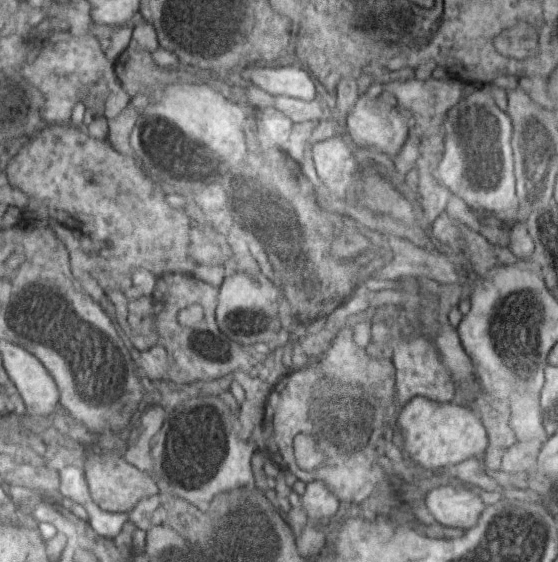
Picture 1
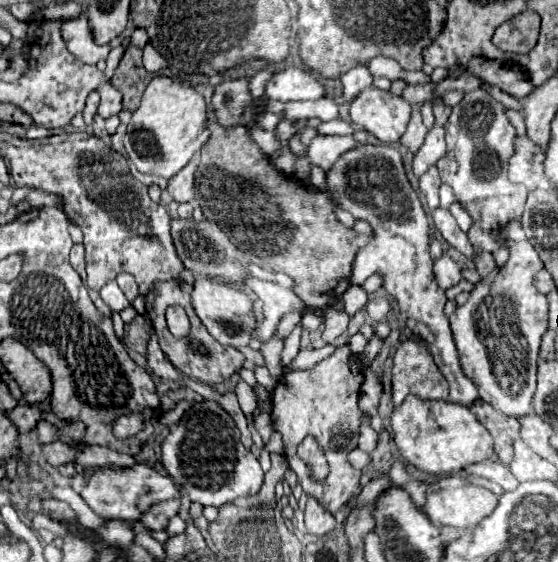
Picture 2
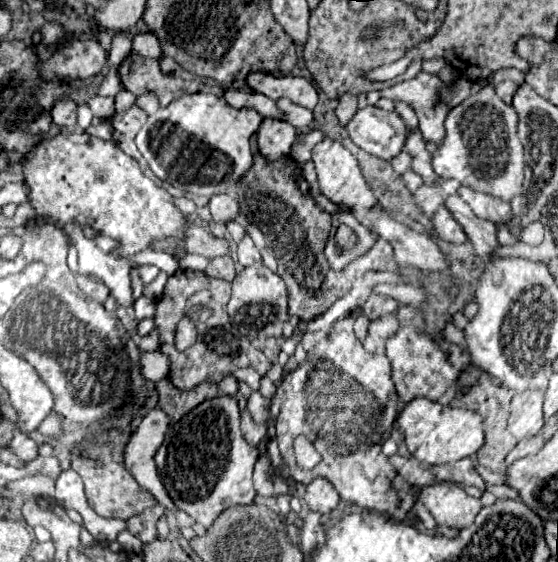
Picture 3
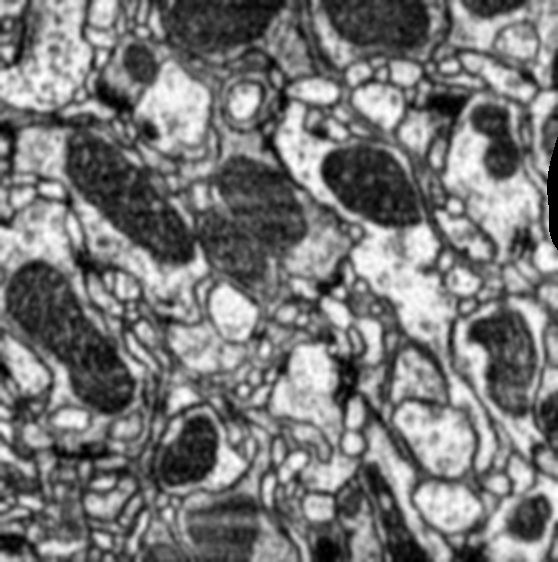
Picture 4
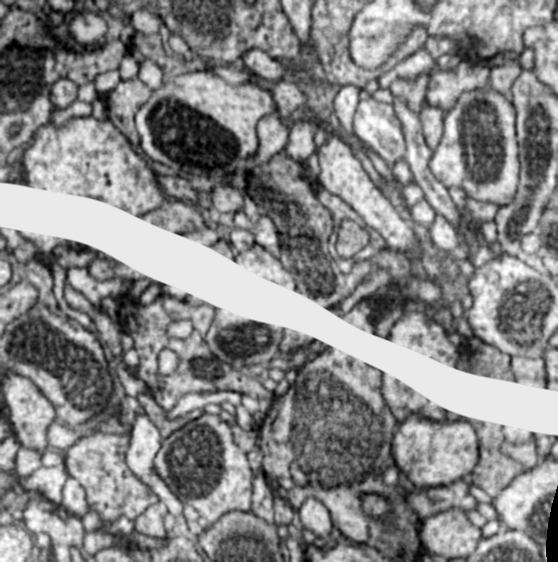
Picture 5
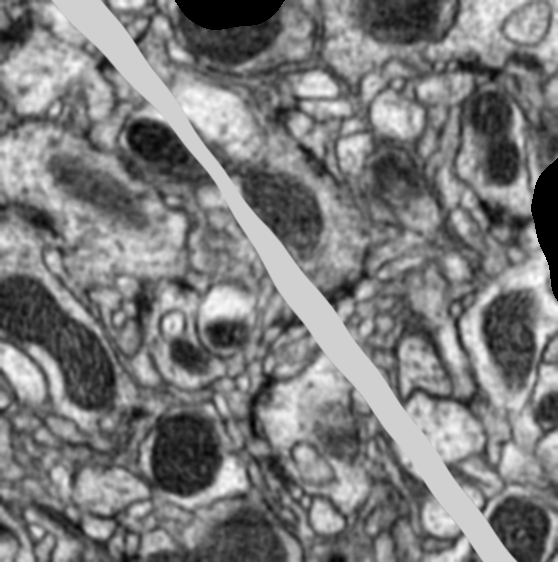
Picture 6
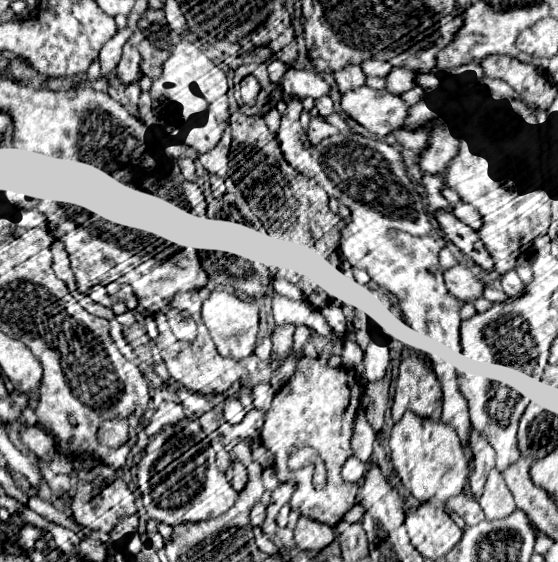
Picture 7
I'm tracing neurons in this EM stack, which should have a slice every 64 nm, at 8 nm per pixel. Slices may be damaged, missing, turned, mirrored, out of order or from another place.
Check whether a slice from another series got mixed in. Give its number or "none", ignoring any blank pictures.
none

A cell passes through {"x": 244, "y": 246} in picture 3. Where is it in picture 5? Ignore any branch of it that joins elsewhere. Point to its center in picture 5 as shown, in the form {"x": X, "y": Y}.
{"x": 241, "y": 240}

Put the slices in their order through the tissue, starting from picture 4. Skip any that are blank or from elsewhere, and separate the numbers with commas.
4, 7, 2, 6, 1, 3, 5

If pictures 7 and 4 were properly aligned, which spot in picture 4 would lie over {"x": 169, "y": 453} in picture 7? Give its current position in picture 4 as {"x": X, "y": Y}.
{"x": 181, "y": 433}

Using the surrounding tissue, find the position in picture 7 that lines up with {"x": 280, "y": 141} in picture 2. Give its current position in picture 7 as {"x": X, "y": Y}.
{"x": 289, "y": 128}

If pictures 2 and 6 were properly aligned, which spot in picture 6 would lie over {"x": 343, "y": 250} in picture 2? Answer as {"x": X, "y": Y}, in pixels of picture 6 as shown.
{"x": 358, "y": 239}

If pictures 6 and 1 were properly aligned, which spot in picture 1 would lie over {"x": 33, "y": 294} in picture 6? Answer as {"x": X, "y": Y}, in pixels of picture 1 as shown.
{"x": 52, "y": 297}

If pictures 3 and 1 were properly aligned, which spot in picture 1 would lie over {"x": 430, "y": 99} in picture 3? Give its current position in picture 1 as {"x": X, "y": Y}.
{"x": 426, "y": 99}

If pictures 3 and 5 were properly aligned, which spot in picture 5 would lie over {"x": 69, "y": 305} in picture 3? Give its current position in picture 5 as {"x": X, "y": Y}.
{"x": 60, "y": 325}

